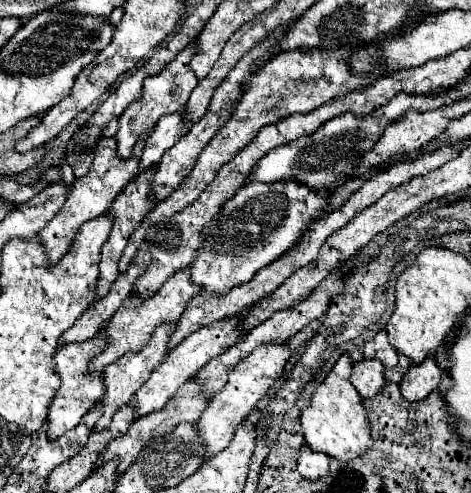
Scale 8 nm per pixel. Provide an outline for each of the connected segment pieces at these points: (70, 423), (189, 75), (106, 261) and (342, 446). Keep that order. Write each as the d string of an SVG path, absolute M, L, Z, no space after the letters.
M97 334L89 342L67 344L53 356L55 372L57 372L59 380L61 380L61 386L59 386L55 398L53 398L51 406L49 406L49 414L47 414L49 440L55 440L61 434L65 434L65 430L75 428L79 424L79 420L89 412L93 402L97 402L101 398L101 394L103 394L101 374L85 374L85 366L89 362L89 358L93 358L93 354L97 354L97 350L101 350L101 342L105 342L105 338L101 338L101 334Z
M187 46L185 50L181 50L175 60L171 60L159 74L155 76L149 76L145 78L145 84L143 84L143 96L133 102L121 116L119 116L119 130L117 134L113 136L117 140L117 150L119 150L119 156L121 158L129 158L133 154L133 144L139 140L141 134L149 132L155 128L155 124L159 122L161 116L165 114L175 114L179 112L187 100L189 100L189 94L195 90L197 86L197 78L195 74L189 70L189 60L191 60L191 54L195 54L195 46Z
M149 168L149 170L145 170L145 172L141 172L139 176L135 176L125 188L123 188L123 192L109 204L109 208L107 208L107 212L111 214L111 218L113 218L113 228L111 228L111 232L109 232L109 238L107 238L107 242L103 244L103 248L101 248L101 262L99 262L99 266L101 266L101 274L99 274L99 280L97 280L97 288L95 288L95 302L97 300L101 300L107 292L109 292L109 288L111 288L111 284L115 282L115 278L117 278L117 262L119 262L119 258L121 258L121 254L123 254L123 250L125 250L125 246L127 246L127 240L129 240L129 236L133 234L133 230L141 224L141 220L147 216L147 212L149 212L149 198L145 198L145 194L149 192L149 174L153 172L153 168Z
M341 354L341 358L335 362L327 378L315 388L309 406L299 416L307 446L339 460L353 460L371 446L367 414L363 410L361 396L349 382L349 376L351 376L351 358L347 354Z

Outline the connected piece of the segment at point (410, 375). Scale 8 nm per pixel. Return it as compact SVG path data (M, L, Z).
M425 358L421 364L411 364L409 372L401 380L401 394L411 400L423 400L431 390L435 390L441 382L441 370L435 358Z

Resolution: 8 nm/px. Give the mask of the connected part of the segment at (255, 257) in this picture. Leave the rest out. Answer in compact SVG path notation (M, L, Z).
M253 182L253 186L239 188L237 194L227 200L213 216L211 224L203 228L201 248L197 248L195 260L187 266L191 282L199 286L203 296L225 296L233 286L249 282L255 272L275 262L299 240L299 234L305 230L305 226L315 218L321 208L325 208L327 198L329 194L325 194L325 198L321 198L319 194L309 194L309 190L305 190L305 186L297 186L297 182L279 182L277 186L261 186Z

